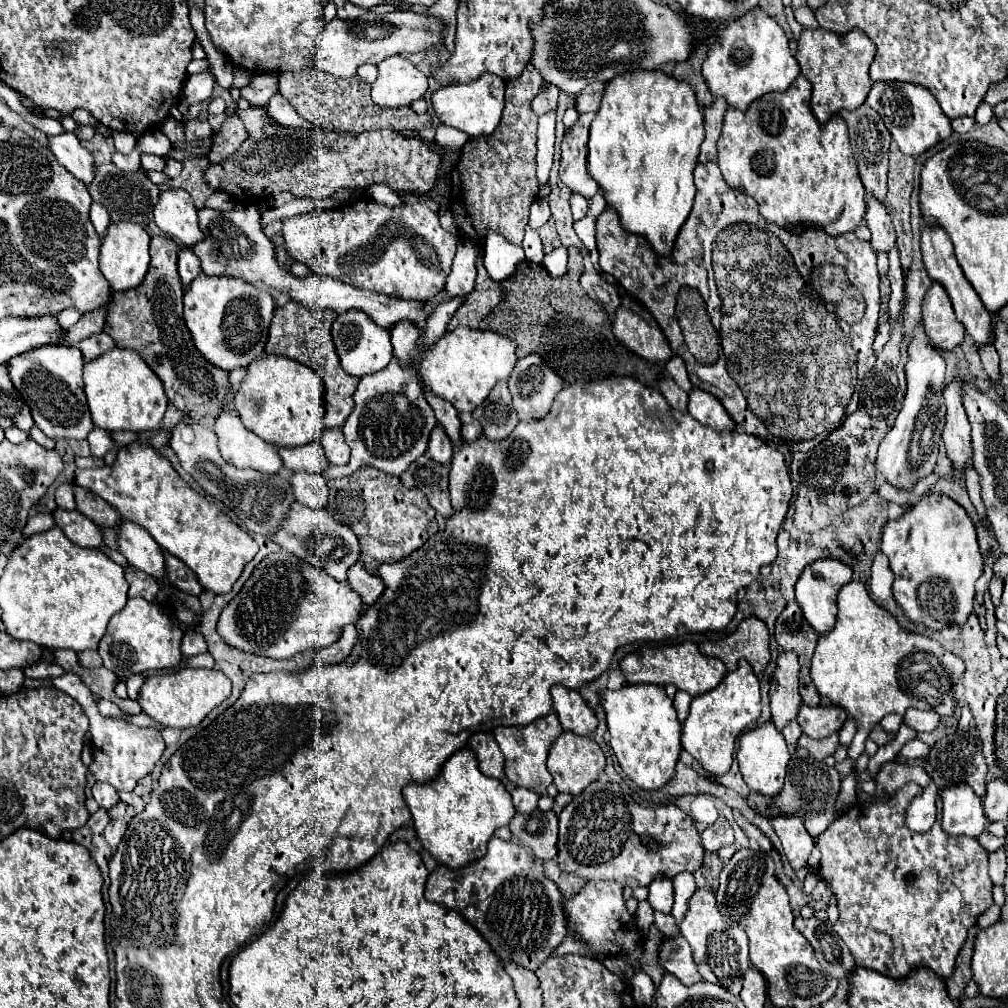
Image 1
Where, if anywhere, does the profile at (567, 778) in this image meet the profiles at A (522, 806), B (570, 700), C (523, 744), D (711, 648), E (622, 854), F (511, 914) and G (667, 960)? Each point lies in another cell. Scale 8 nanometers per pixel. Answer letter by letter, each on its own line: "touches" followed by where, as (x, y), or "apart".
A: apart
B: touches (576, 733)
C: touches (547, 758)
D: apart
E: touches (586, 787)
F: apart
G: apart

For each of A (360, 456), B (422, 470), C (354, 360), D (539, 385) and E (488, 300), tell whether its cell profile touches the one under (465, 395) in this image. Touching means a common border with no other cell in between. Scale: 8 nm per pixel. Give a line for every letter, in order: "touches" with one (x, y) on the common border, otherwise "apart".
A: touches (407, 364)
B: apart
C: touches (391, 342)
D: touches (513, 370)
E: touches (463, 327)

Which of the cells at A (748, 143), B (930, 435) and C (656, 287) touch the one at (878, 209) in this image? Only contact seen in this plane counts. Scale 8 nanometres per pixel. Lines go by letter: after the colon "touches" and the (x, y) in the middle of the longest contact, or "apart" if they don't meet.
A: touches (866, 208)
B: apart
C: touches (872, 247)

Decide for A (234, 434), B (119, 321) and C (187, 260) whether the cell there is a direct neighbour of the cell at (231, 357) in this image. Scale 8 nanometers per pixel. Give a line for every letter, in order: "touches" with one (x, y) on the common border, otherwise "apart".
A: apart
B: touches (193, 340)
C: touches (193, 280)

